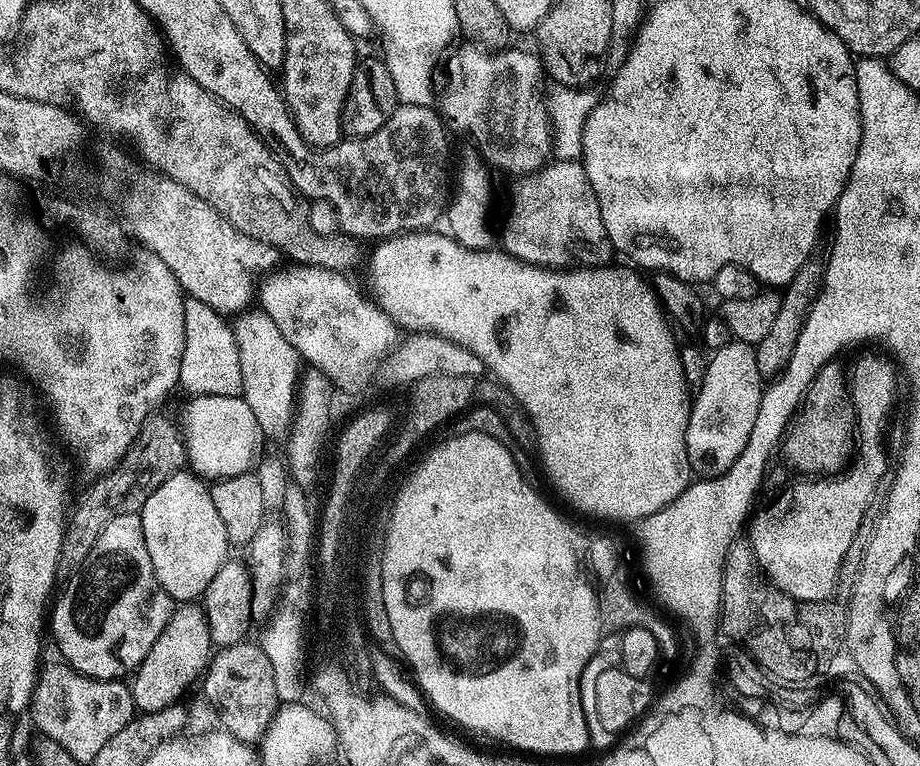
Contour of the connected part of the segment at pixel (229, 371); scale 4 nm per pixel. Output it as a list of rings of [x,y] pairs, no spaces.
[[[189,296],[185,297],[184,300],[183,318],[185,319],[186,344],[182,352],[182,369],[179,371],[179,385],[185,388],[188,394],[192,396],[226,397],[239,395],[242,390],[239,358],[234,331],[228,322],[226,324],[225,320],[227,319],[204,302]]]

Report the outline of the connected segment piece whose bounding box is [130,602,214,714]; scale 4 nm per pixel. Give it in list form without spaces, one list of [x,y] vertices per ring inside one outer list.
[[[196,602],[181,603],[166,622],[162,634],[158,634],[158,642],[150,646],[150,654],[142,658],[131,677],[130,687],[137,713],[157,712],[177,703],[180,695],[203,677],[213,652],[210,626],[203,607]]]

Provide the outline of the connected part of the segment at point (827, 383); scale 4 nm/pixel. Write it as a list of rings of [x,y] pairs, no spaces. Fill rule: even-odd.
[[[835,359],[822,366],[814,382],[810,382],[803,402],[785,431],[782,460],[793,473],[805,472],[808,478],[828,478],[843,473],[857,451],[858,429],[850,376],[840,363]]]

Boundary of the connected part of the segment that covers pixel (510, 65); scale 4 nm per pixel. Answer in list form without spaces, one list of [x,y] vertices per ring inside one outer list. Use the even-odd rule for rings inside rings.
[[[515,46],[499,52],[463,47],[457,47],[448,60],[448,86],[443,88],[438,102],[443,119],[453,129],[456,127],[472,136],[477,144],[473,145],[491,165],[498,164],[504,171],[513,172],[516,178],[537,172],[549,159],[553,135],[542,92],[540,96],[539,55],[535,51],[523,52]]]

